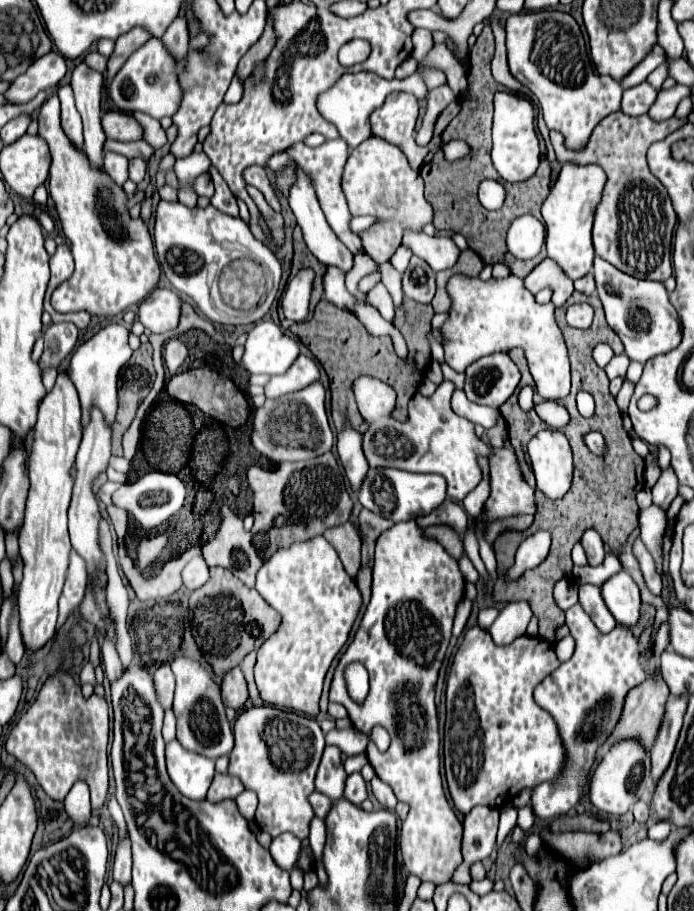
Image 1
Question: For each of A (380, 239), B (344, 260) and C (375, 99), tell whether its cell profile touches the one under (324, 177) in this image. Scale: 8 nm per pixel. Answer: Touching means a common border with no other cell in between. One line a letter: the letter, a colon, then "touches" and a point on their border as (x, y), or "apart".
A: touches (342, 187)
B: touches (322, 209)
C: touches (345, 142)

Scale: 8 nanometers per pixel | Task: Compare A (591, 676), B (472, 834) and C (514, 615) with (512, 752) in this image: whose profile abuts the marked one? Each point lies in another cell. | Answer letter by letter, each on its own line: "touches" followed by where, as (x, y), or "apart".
A: touches (557, 727)
B: touches (483, 805)
C: touches (502, 645)

